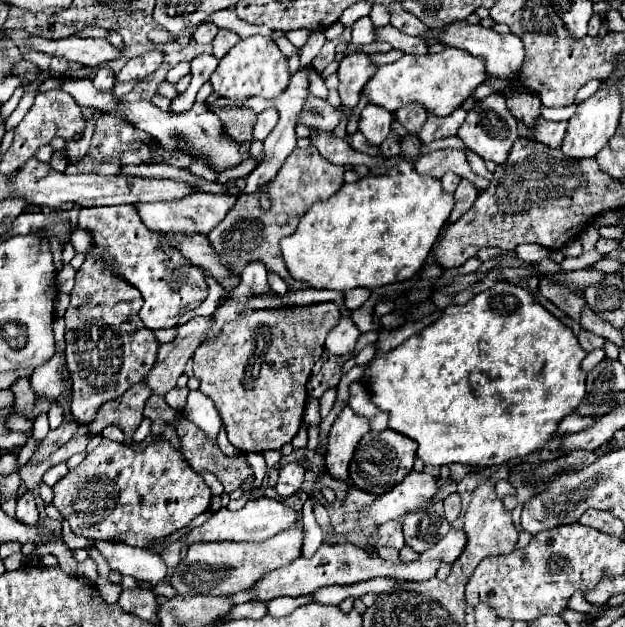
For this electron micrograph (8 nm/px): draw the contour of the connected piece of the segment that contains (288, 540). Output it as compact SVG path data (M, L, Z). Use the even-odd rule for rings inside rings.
M293 525L263 543L195 543L187 549L187 555L177 565L171 577L171 585L179 595L233 595L251 589L251 585L255 585L255 581L259 581L259 577L267 575L271 569L279 569L279 565L287 565L287 561L301 557L303 535L305 531L299 525Z

